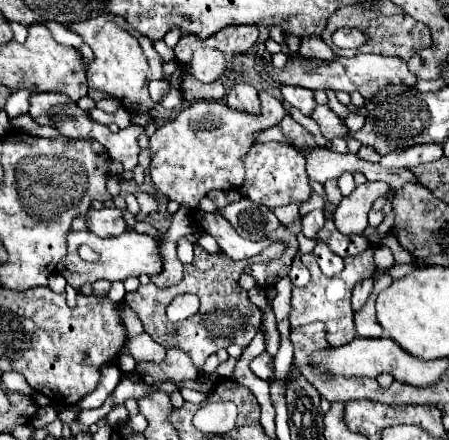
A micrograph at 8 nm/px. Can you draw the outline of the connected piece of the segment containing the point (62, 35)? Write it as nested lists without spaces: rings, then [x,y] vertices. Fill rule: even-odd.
[[[42,21],[42,25],[46,25],[48,31],[54,35],[54,39],[56,39],[58,43],[62,43],[62,45],[80,49],[82,43],[84,43],[80,35],[76,35],[76,33],[72,33],[72,31],[66,31],[64,25],[60,25],[60,23],[44,23],[44,21]]]

